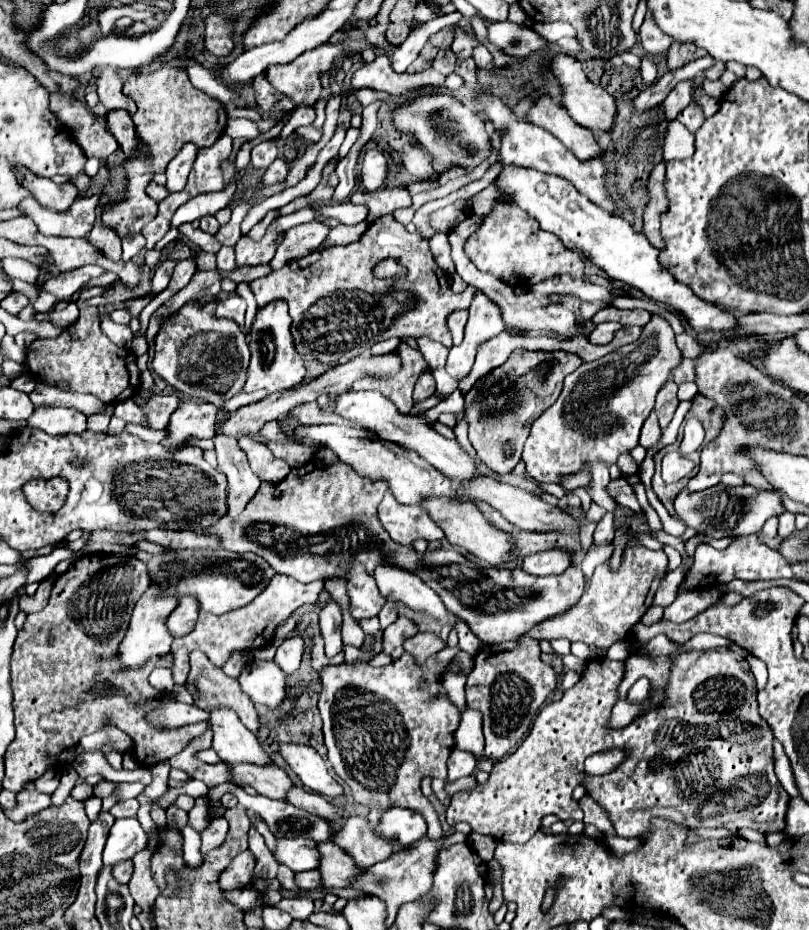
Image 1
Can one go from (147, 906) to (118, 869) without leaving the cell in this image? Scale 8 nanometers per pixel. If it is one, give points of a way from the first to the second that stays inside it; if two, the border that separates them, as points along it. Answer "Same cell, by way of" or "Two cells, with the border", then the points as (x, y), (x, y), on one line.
Two cells, with the border (127, 885), (129, 880), (131, 879), (134, 868), (134, 864), (131, 859)

